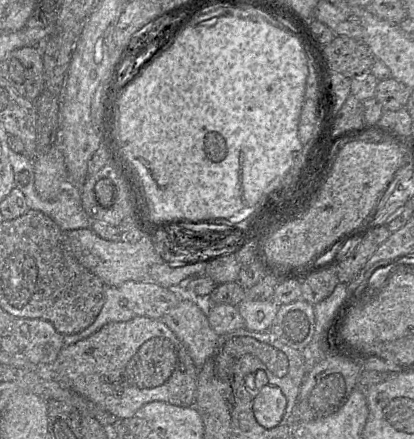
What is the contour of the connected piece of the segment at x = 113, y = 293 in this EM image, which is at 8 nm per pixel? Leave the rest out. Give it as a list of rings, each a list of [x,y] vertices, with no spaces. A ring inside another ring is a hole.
[[[106,286],[105,303],[95,321],[81,332],[63,335],[64,346],[69,346],[89,337],[107,323],[128,321],[135,316],[135,313],[128,308],[128,302],[119,288]]]

